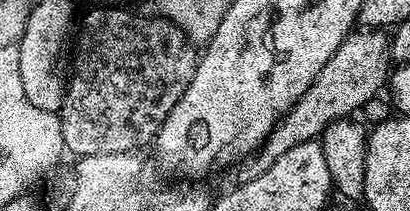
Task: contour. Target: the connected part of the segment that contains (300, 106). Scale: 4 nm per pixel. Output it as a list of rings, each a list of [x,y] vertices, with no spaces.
[[[359,28],[347,35],[347,38],[333,52],[329,64],[321,68],[317,80],[297,100],[297,104],[288,114],[284,114],[281,121],[275,125],[275,130],[267,137],[254,155],[251,167],[246,177],[256,178],[270,168],[289,148],[297,148],[297,144],[318,139],[331,122],[341,118],[350,119],[379,89],[388,85],[389,71],[393,66],[389,38],[379,28]]]

